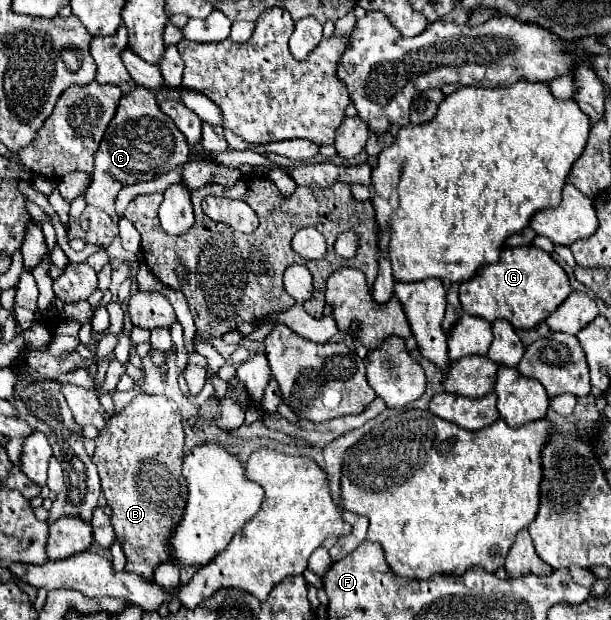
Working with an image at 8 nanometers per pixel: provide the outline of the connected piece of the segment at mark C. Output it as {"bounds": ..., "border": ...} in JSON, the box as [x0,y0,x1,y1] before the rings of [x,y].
{"bounds":[86,84,190,218],"border":[[[136,84],[132,92],[122,96],[116,116],[104,132],[104,140],[100,142],[100,148],[96,152],[96,166],[92,172],[90,188],[86,192],[86,204],[98,206],[106,210],[112,218],[116,218],[114,200],[120,188],[142,180],[160,178],[176,166],[182,166],[188,160],[188,156],[190,146],[186,138],[180,134],[174,122],[168,116],[164,116],[164,112],[160,112],[156,94]]]}

